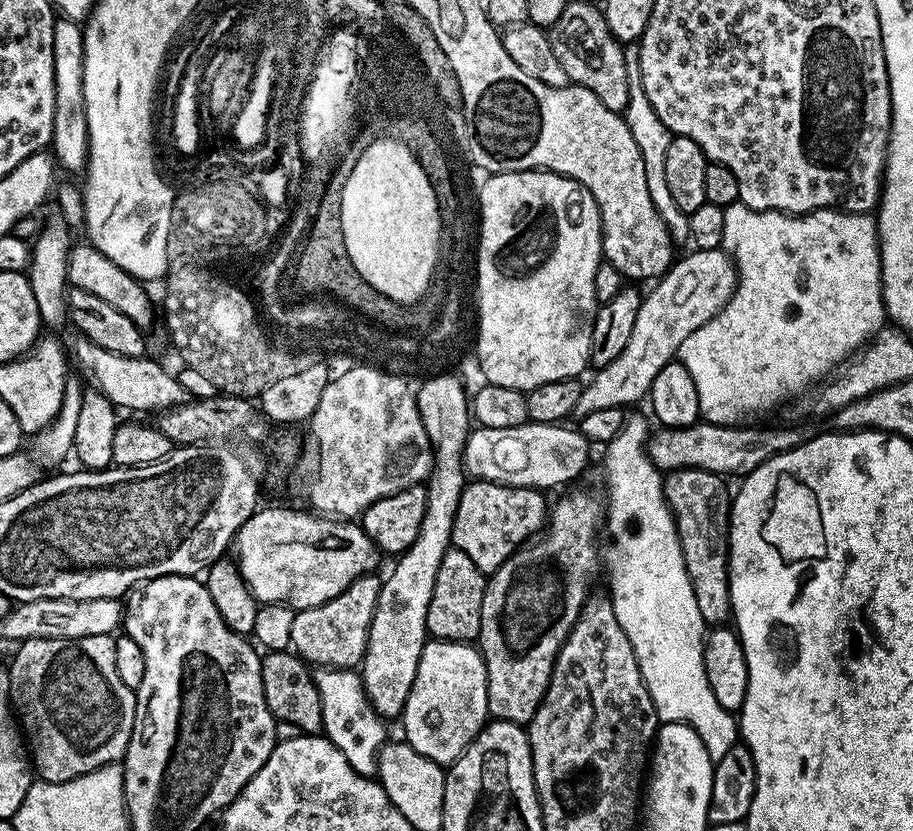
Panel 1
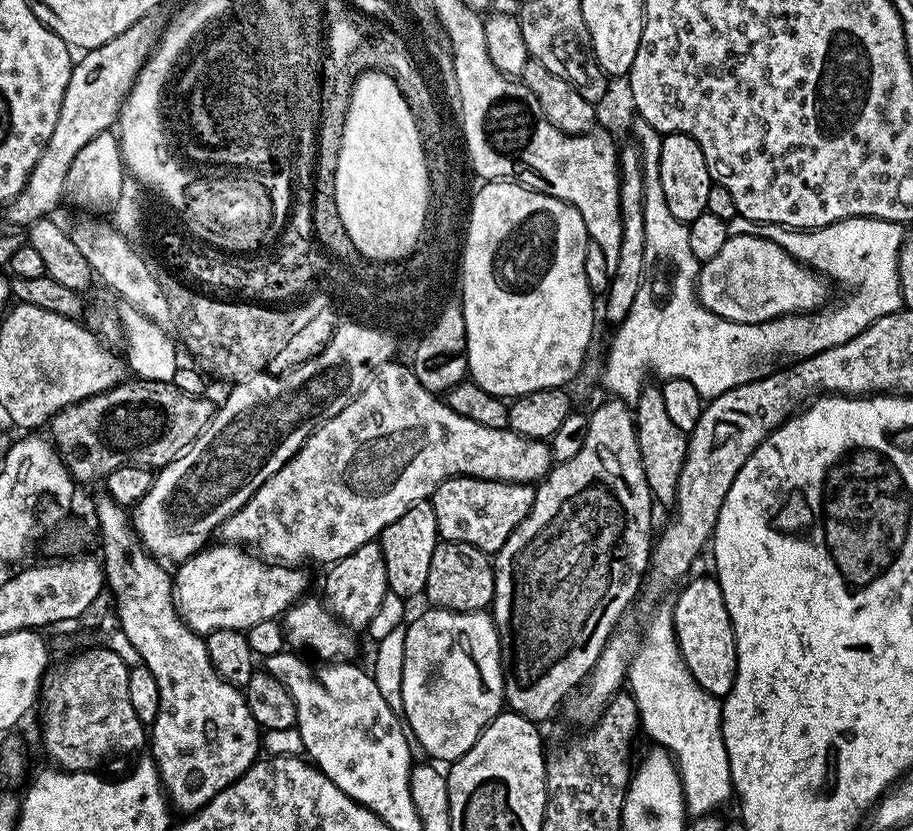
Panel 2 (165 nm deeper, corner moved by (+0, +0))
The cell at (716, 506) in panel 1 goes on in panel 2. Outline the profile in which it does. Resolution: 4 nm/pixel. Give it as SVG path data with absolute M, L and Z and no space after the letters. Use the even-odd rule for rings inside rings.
M656 382L645 383L640 389L640 397L634 401L634 419L636 422L636 441L642 454L642 470L646 470L646 482L650 486L655 503L675 505L678 478L688 453L688 433L678 430L666 411L666 402L662 398L662 387Z

